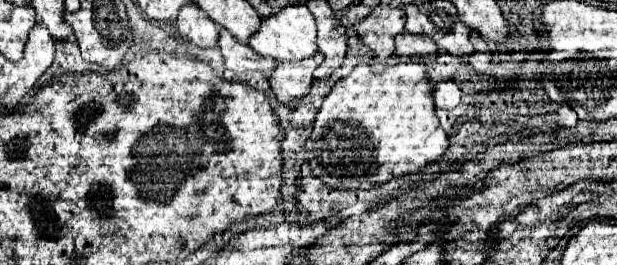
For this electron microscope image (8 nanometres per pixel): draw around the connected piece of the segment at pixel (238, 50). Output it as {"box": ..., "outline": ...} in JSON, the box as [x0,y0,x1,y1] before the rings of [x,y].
{"box":[218,29,276,73],"outline":[[[220,29],[218,47],[224,57],[224,65],[234,73],[246,73],[246,71],[262,71],[270,73],[276,67],[274,59],[260,57],[254,49],[250,49],[244,43],[238,43],[226,29]]]}

